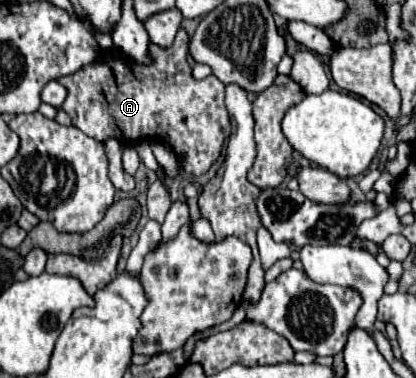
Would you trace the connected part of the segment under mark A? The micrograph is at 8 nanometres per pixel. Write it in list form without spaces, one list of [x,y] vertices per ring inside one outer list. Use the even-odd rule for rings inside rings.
[[[178,30],[176,44],[172,44],[170,48],[160,48],[156,44],[150,44],[154,62],[148,66],[136,64],[122,54],[104,54],[98,62],[82,68],[72,76],[64,76],[58,80],[68,88],[68,98],[64,100],[62,108],[70,114],[72,124],[76,128],[96,138],[98,142],[106,140],[108,136],[114,136],[126,146],[132,146],[138,140],[150,140],[150,138],[162,140],[170,144],[178,154],[186,156],[186,162],[182,166],[186,174],[200,176],[220,156],[224,140],[230,136],[230,118],[224,106],[224,84],[216,80],[216,76],[208,76],[206,80],[194,80],[190,76],[190,66],[186,62],[188,48],[190,48],[188,34],[184,30]]]

